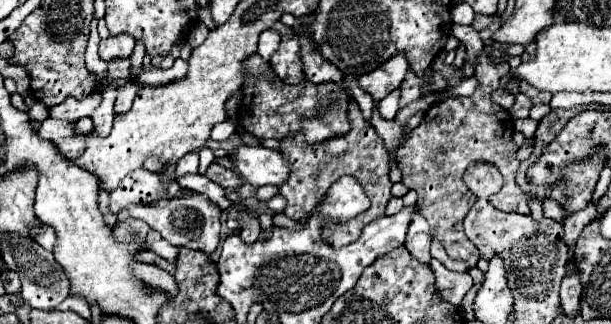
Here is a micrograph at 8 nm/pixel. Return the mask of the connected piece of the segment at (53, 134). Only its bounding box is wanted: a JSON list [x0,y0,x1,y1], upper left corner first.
[37,119,85,161]

